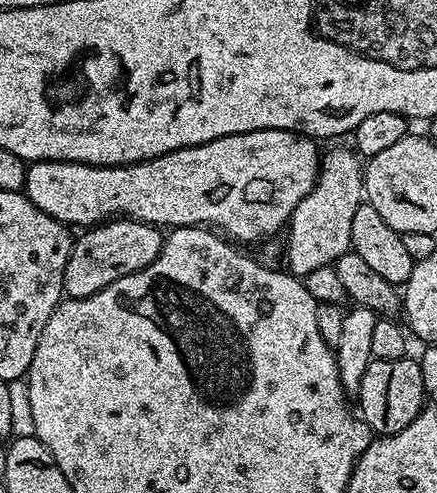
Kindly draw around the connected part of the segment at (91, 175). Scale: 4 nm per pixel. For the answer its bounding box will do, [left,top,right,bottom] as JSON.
[24,129,320,242]

